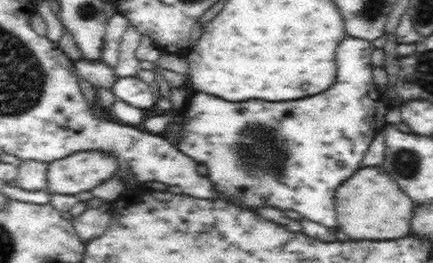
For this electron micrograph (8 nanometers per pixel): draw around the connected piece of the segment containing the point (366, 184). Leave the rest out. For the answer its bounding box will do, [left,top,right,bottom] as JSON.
[335,166,416,242]

